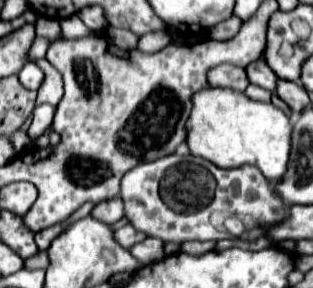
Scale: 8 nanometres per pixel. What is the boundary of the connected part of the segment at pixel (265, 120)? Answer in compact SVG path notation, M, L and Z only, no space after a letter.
M226 87L202 89L192 97L192 113L186 123L186 143L190 153L212 161L218 167L230 169L242 163L256 165L268 179L282 179L290 155L292 123L272 103L262 103L246 97L240 91Z

